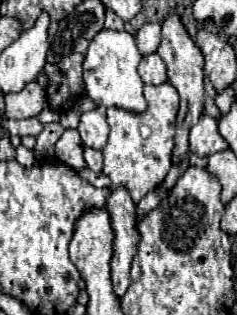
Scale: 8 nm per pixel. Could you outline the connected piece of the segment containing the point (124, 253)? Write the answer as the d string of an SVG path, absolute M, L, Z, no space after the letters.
M126 188L112 190L106 210L114 230L114 256L112 256L112 284L118 296L124 296L130 284L130 264L138 252L138 218L136 204L128 196Z

